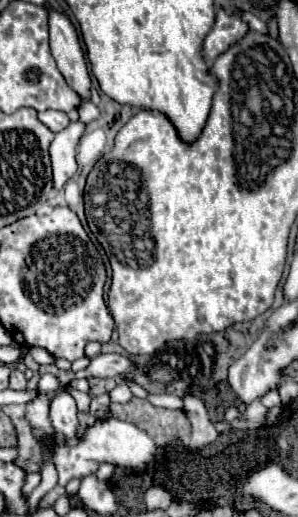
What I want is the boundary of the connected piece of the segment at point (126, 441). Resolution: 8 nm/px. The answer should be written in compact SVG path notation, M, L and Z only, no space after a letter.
M116 418L98 420L92 428L86 430L86 436L78 446L70 448L62 442L58 448L52 450L54 464L56 464L58 476L60 476L60 480L58 480L60 486L66 486L74 478L86 478L86 476L94 474L98 470L98 466L104 462L110 462L120 468L144 470L148 466L148 462L156 456L156 452L158 452L158 444L144 430L140 430L138 426L134 426L130 422L122 422Z

